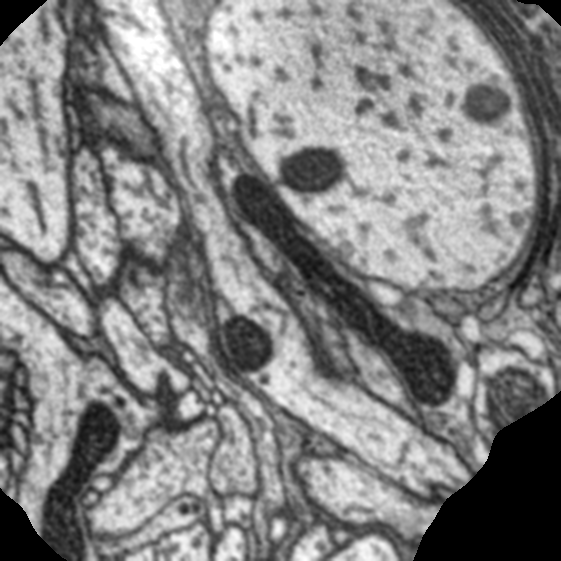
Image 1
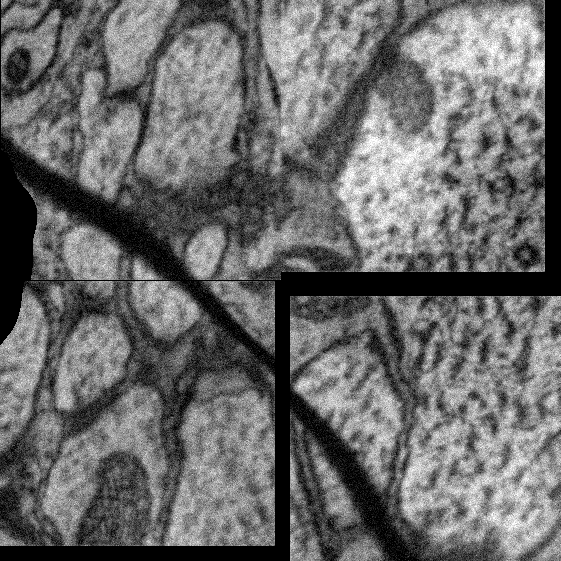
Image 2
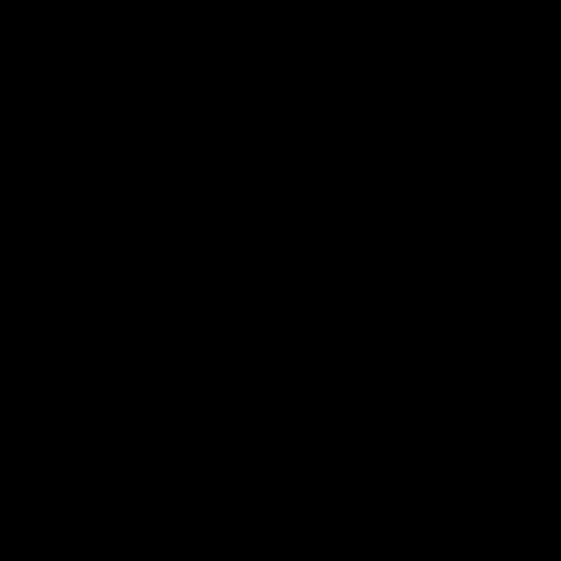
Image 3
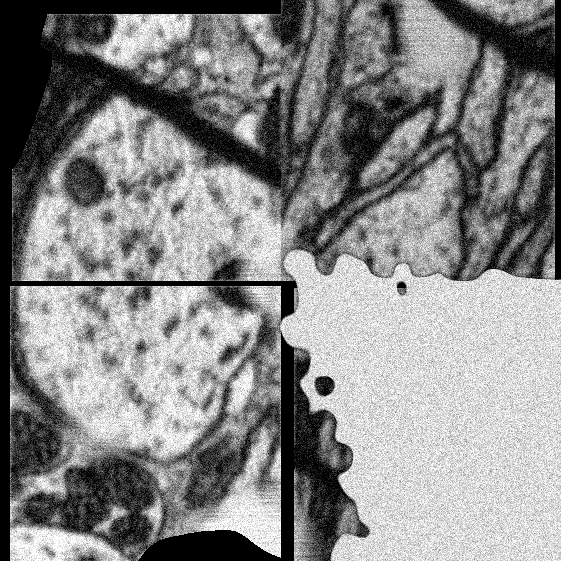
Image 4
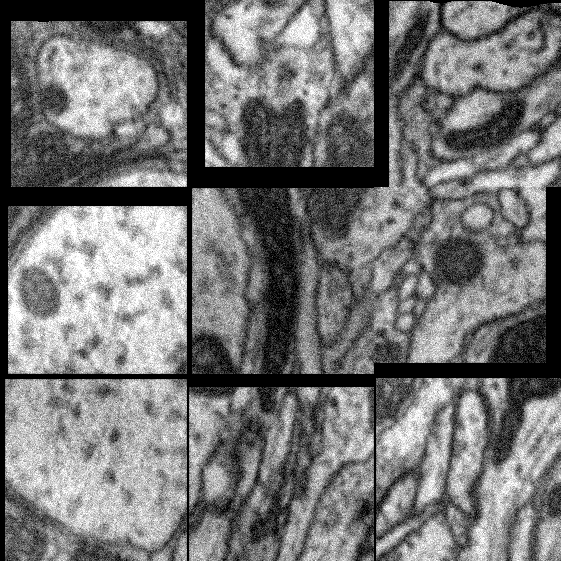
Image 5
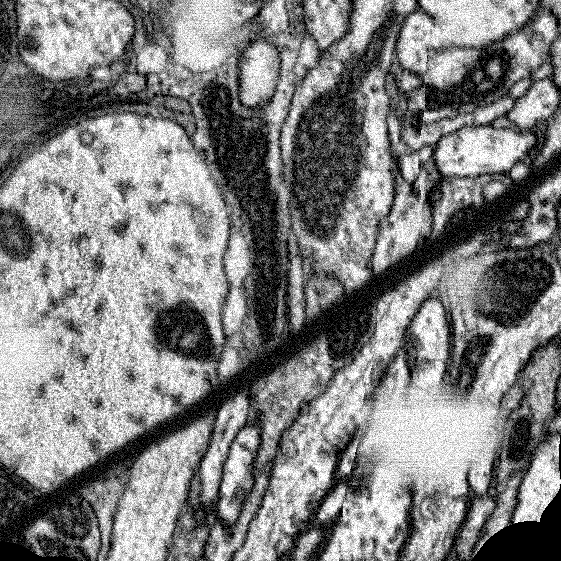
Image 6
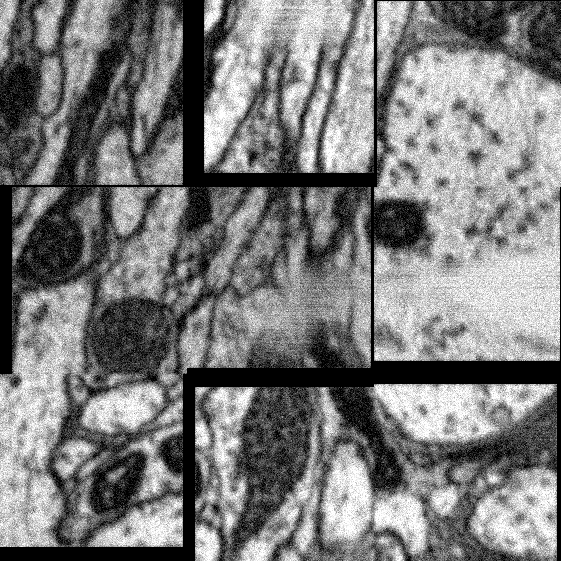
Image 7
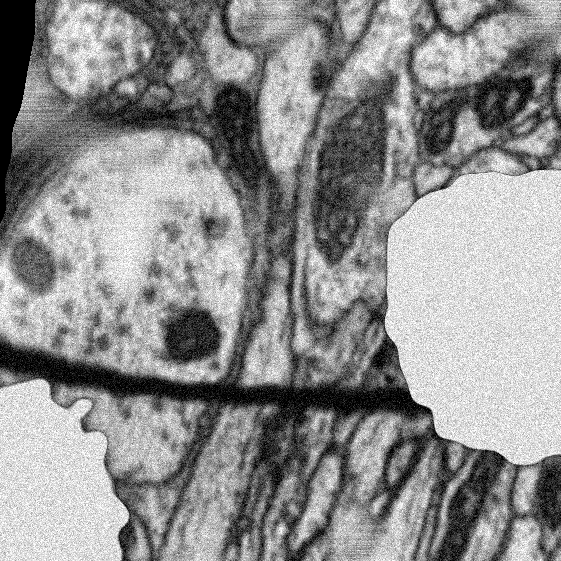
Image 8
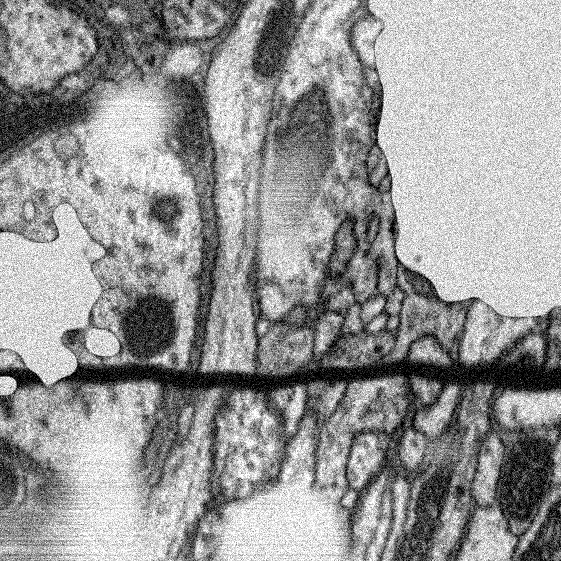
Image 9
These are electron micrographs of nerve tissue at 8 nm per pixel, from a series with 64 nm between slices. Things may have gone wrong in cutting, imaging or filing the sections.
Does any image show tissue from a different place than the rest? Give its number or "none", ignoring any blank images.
2

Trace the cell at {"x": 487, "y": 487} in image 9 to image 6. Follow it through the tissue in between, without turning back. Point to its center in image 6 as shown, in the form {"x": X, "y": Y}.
{"x": 480, "y": 476}

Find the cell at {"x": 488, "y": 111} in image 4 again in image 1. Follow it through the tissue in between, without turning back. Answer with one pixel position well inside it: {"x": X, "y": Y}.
{"x": 51, "y": 290}

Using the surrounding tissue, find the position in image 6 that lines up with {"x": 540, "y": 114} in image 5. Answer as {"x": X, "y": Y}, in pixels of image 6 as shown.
{"x": 523, "y": 74}

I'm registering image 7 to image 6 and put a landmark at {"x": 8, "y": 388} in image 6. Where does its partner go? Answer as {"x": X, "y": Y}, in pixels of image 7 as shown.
{"x": 558, "y": 152}

